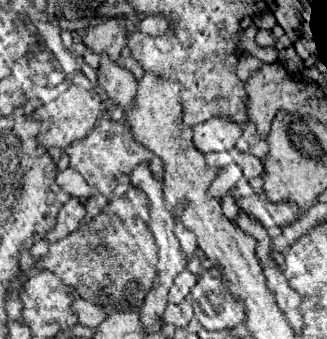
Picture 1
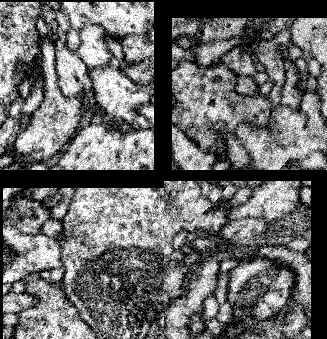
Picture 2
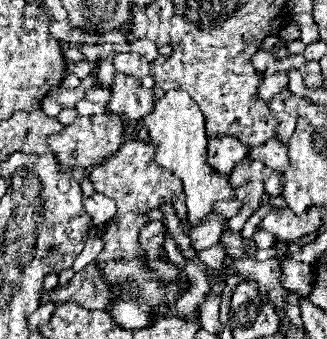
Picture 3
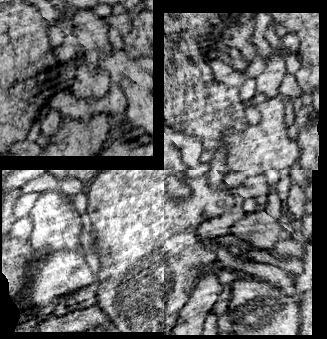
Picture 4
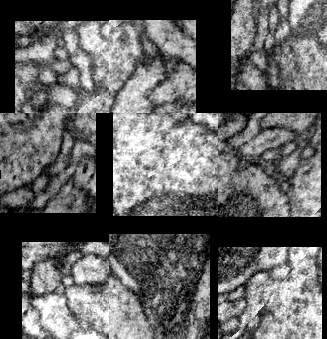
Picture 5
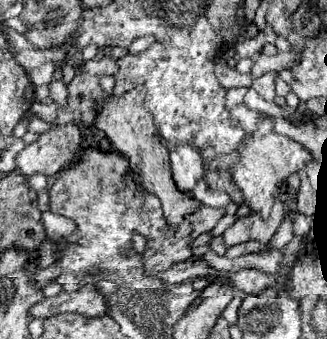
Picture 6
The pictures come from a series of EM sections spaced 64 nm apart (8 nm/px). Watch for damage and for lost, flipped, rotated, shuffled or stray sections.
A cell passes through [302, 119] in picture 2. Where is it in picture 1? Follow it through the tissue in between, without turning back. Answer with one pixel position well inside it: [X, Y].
[305, 157]

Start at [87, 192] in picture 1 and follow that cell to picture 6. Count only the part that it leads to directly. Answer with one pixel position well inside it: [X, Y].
[58, 227]

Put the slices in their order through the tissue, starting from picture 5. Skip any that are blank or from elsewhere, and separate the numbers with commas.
5, 2, 4, 6, 3, 1

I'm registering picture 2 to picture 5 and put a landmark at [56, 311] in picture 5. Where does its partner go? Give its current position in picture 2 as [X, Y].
[108, 84]

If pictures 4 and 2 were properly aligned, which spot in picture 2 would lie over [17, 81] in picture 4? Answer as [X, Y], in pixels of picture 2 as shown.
[3, 50]

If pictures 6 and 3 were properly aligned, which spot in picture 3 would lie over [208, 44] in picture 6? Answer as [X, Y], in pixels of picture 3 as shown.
[242, 36]

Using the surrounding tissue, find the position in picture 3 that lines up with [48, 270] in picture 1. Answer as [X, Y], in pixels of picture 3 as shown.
[73, 298]

